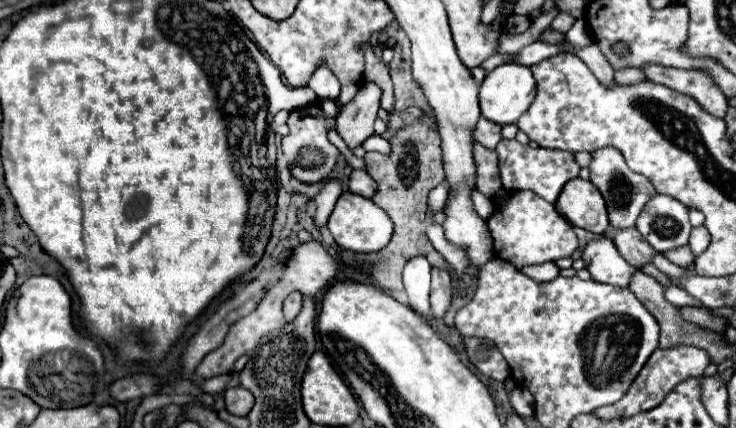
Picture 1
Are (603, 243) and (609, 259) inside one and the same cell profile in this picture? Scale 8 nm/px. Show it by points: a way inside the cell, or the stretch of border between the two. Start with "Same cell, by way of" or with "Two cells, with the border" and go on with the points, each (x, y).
Same cell, by way of (605, 251)

